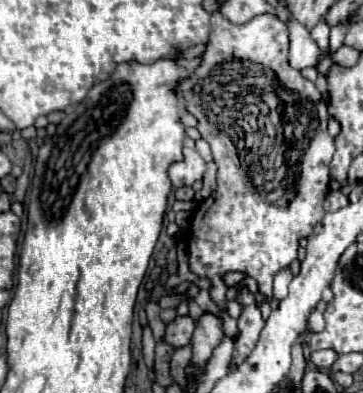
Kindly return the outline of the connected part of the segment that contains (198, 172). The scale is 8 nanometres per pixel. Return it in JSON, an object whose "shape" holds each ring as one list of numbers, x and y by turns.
{"shape":[[185,148,183,150,185,154,185,160,183,162,177,162,169,168,169,178,173,182,175,188,181,188,181,186,191,186,193,182,201,180,205,170,207,170,207,162,199,156,197,150,193,148]]}

